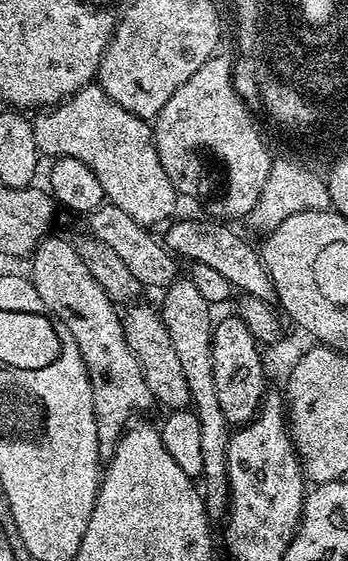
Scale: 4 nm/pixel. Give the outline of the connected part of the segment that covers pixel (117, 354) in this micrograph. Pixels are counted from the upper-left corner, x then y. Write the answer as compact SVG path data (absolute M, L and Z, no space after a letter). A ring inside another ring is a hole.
M56 236L45 237L37 245L36 252L31 254L30 280L42 303L50 307L59 321L66 323L70 335L74 335L78 343L78 351L82 351L94 395L100 451L108 455L115 450L116 442L133 420L131 417L139 409L153 404L154 398L150 387L146 387L146 375L142 375L139 359L124 337L124 322L121 310L116 310L117 302L112 301L97 279L94 279L75 244Z

